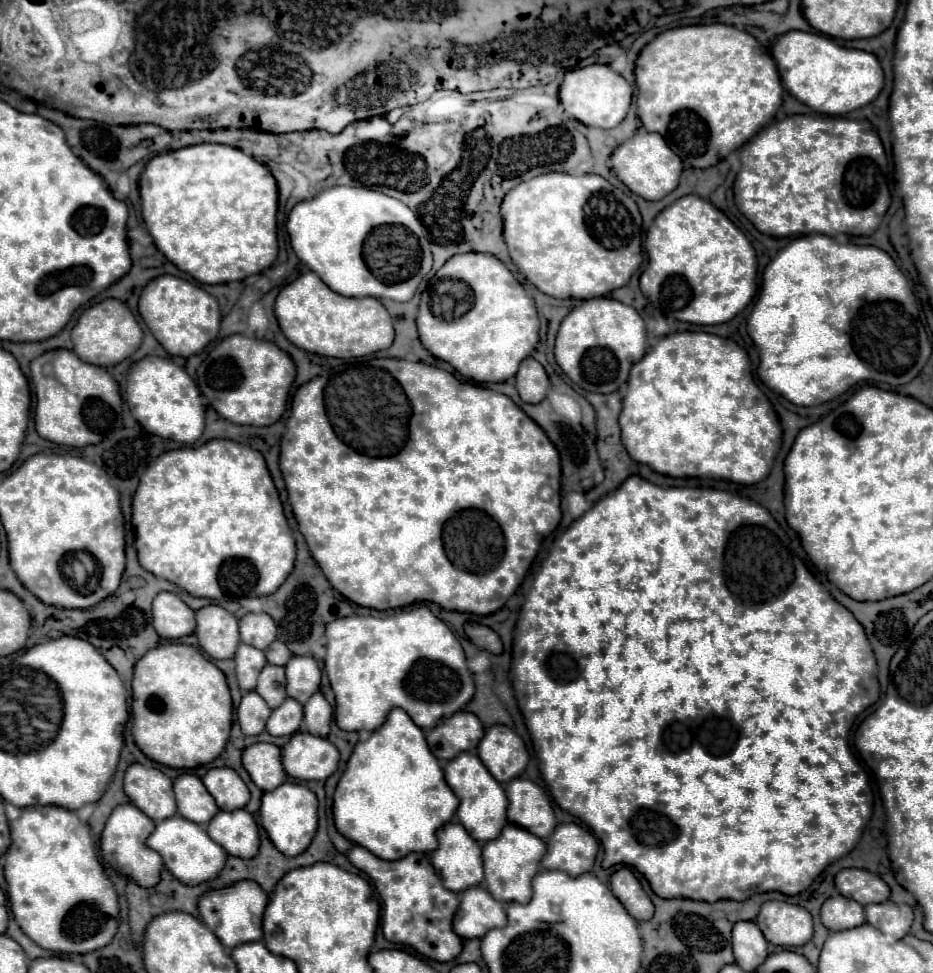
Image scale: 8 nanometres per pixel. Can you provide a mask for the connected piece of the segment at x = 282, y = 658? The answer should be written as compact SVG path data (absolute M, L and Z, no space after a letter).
M276 641L272 643L272 647L268 647L268 651L264 651L268 663L272 665L286 665L288 659L292 657L292 653L288 651L288 647L282 643L282 641Z

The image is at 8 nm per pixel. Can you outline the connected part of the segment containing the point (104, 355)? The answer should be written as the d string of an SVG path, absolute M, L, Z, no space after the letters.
M106 299L88 307L80 315L78 323L72 329L72 343L74 343L74 351L82 361L100 367L110 367L122 363L140 347L142 329L126 303L116 299Z

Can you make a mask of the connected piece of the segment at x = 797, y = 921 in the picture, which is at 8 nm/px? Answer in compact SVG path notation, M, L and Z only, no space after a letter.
M766 901L756 917L756 925L772 945L796 947L804 945L814 935L812 915L786 901Z

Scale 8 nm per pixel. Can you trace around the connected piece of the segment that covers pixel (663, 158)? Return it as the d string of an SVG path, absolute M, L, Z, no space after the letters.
M642 133L624 141L612 153L612 169L632 193L640 195L646 201L658 201L678 187L678 179L682 173L682 159L666 145L662 135Z

